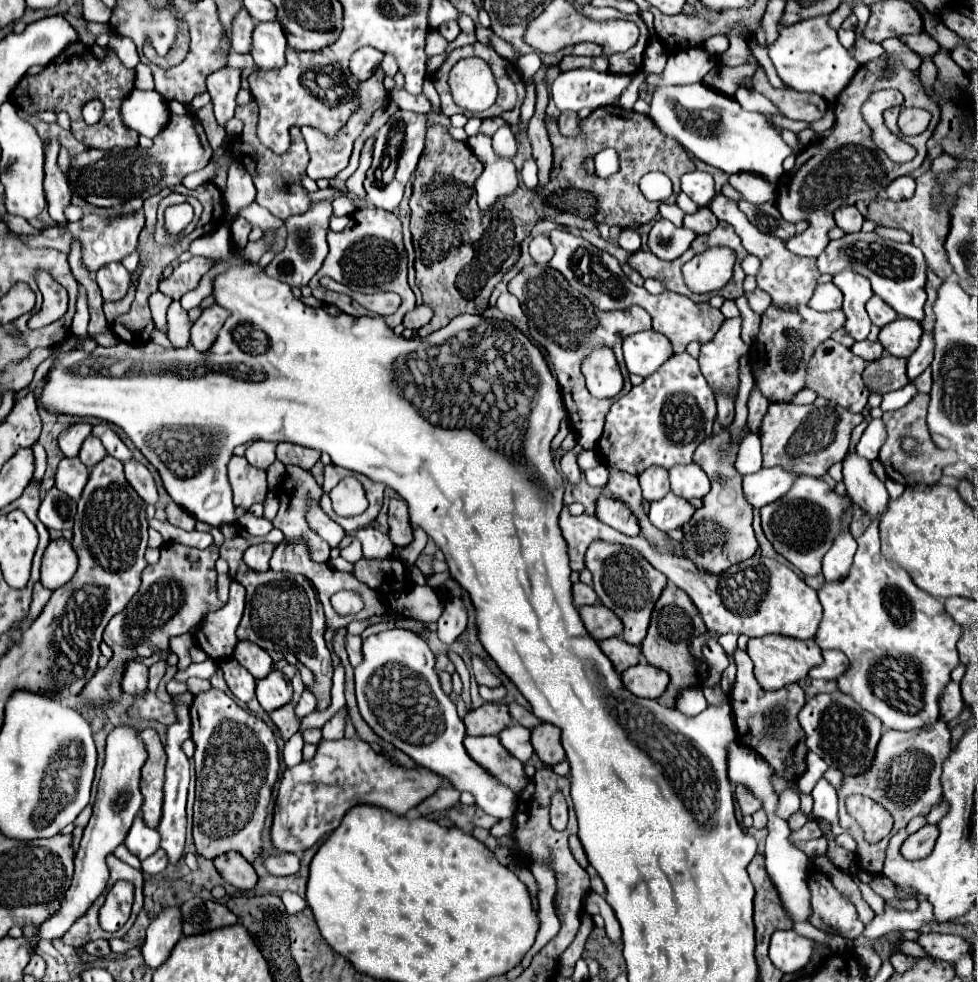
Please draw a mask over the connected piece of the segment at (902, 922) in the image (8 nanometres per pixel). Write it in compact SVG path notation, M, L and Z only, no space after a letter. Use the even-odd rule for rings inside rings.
M920 901L916 911L900 911L886 905L882 914L875 916L874 920L879 920L880 923L870 923L864 929L866 937L884 937L900 931L918 931L918 927L926 923L938 923L932 915L932 905L928 901Z

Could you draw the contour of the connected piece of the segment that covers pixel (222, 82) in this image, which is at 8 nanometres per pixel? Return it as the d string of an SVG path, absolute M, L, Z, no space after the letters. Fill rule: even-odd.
M224 67L220 71L214 71L206 79L207 91L210 94L214 115L220 127L226 127L226 123L235 113L236 96L240 89L240 75L242 75L240 69Z

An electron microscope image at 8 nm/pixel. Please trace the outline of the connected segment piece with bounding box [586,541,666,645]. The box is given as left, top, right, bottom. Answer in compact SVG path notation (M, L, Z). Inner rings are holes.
M594 541L586 551L586 569L590 569L590 573L594 575L594 591L604 603L604 607L614 611L622 621L624 641L640 645L642 639L646 637L654 603L658 601L662 589L666 587L666 577L660 571L656 571L640 553L624 549L620 545L598 541Z

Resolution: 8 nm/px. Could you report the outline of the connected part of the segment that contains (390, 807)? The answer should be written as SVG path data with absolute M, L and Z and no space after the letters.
M340 739L340 741L322 741L312 761L302 761L296 767L284 771L280 781L280 791L274 809L274 823L272 823L272 843L280 851L306 851L314 843L318 843L324 835L330 835L344 819L346 811L354 805L376 805L386 809L394 815L406 815L412 807L428 799L428 795L436 793L446 779L424 769L424 767L402 767L392 763L388 757L376 753L368 743L362 739Z

